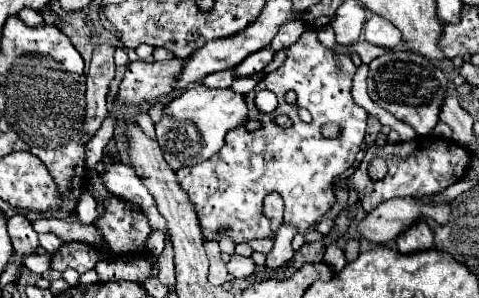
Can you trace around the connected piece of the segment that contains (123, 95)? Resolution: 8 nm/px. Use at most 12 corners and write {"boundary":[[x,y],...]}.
{"boundary":[[182,59],[130,63],[118,105],[146,107],[174,91]]}

